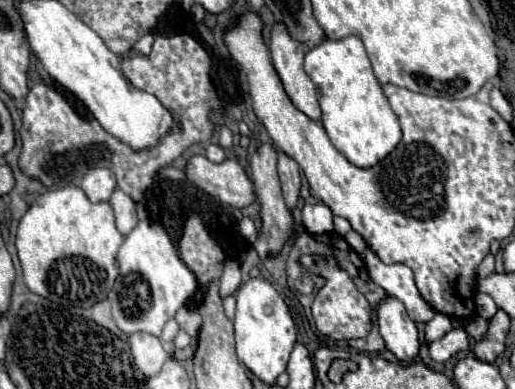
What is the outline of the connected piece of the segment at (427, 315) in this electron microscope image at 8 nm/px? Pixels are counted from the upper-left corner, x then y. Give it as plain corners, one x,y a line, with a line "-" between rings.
364,249
360,253
360,257
366,263
370,279
376,285
380,285
388,297
402,301
410,319
414,319
416,323
426,323
436,315
436,311
418,293
412,271
406,265
402,265
402,263
386,265
376,257
376,253
372,249

